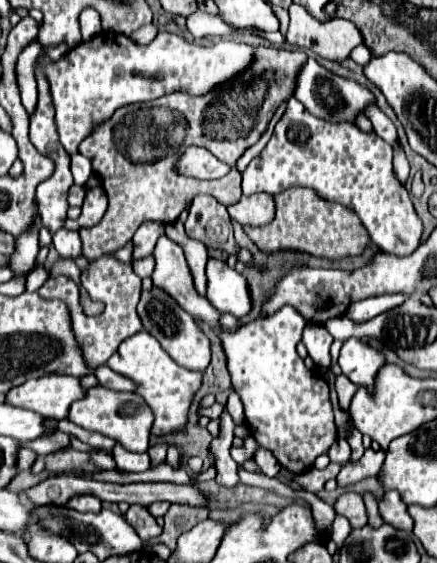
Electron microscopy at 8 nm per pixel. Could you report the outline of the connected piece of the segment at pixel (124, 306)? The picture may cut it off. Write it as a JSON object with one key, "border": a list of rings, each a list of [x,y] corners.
{"border":[[[103,255],[95,261],[91,261],[89,271],[83,271],[81,275],[81,285],[87,289],[91,299],[103,301],[105,311],[101,315],[89,317],[81,311],[79,295],[77,295],[77,283],[73,283],[67,277],[49,277],[47,283],[39,289],[39,295],[47,299],[61,299],[69,305],[71,315],[73,315],[73,327],[75,335],[83,347],[83,357],[87,359],[89,367],[99,367],[105,365],[107,359],[117,351],[117,347],[131,335],[135,335],[141,329],[141,319],[135,311],[141,295],[141,277],[137,277],[131,269],[131,263],[119,263],[111,255]]]}

